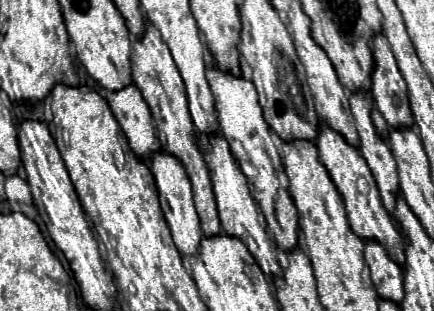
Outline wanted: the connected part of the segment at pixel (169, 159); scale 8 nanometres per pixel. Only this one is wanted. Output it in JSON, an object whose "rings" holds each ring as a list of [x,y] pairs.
{"rings":[[[160,151],[152,157],[150,169],[154,173],[164,219],[170,227],[172,239],[174,239],[180,255],[196,255],[200,249],[200,241],[202,241],[202,229],[200,229],[200,217],[198,217],[198,213],[194,209],[194,201],[192,201],[192,185],[188,183],[188,175],[186,175],[184,167],[180,167],[180,161],[176,157]]]}

